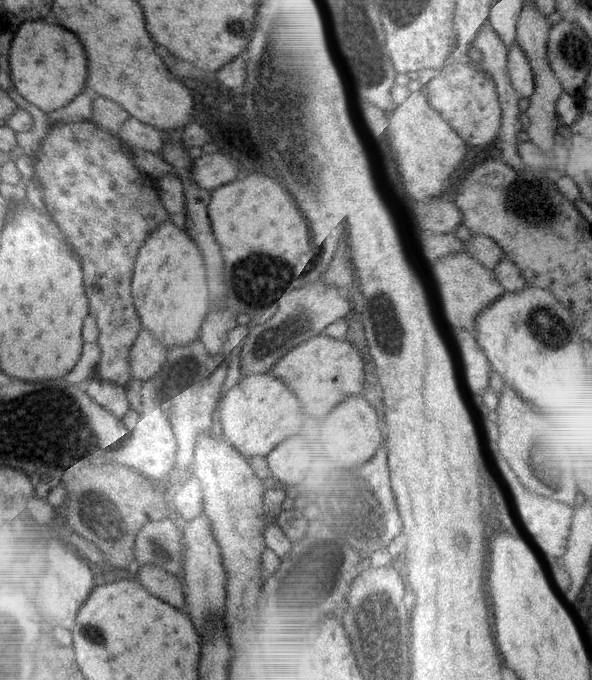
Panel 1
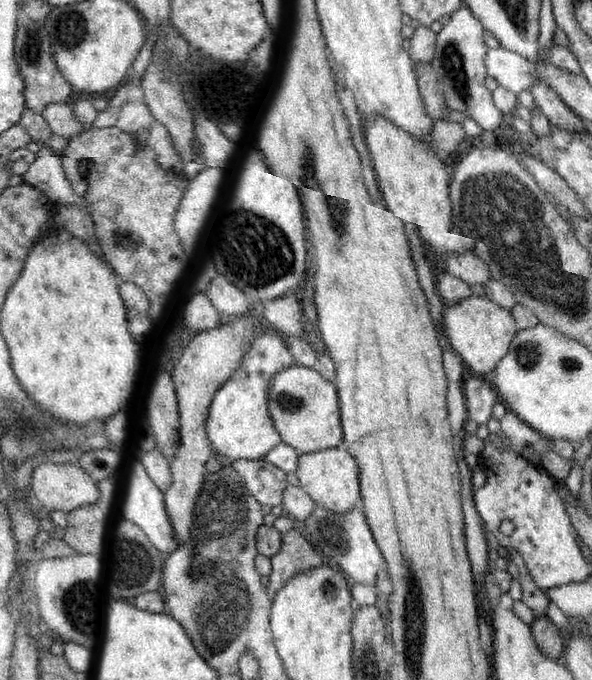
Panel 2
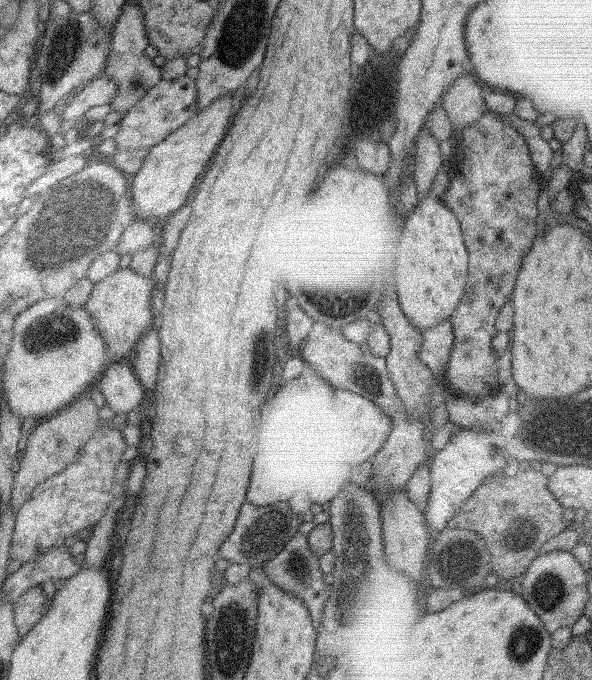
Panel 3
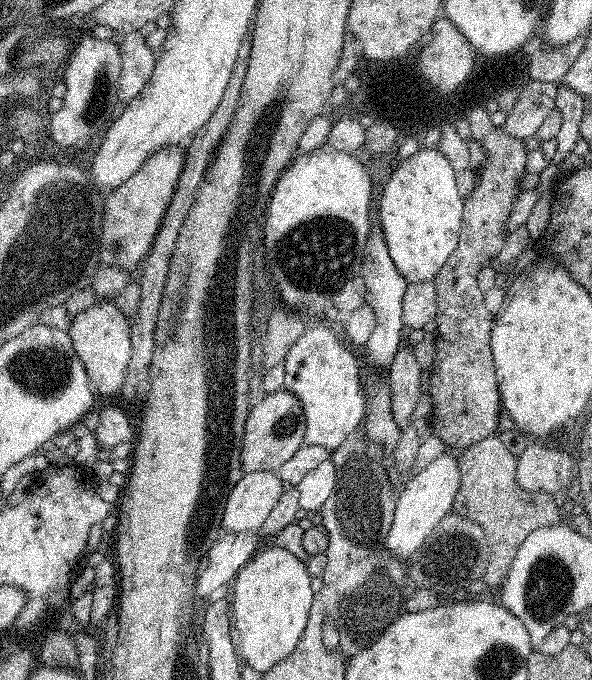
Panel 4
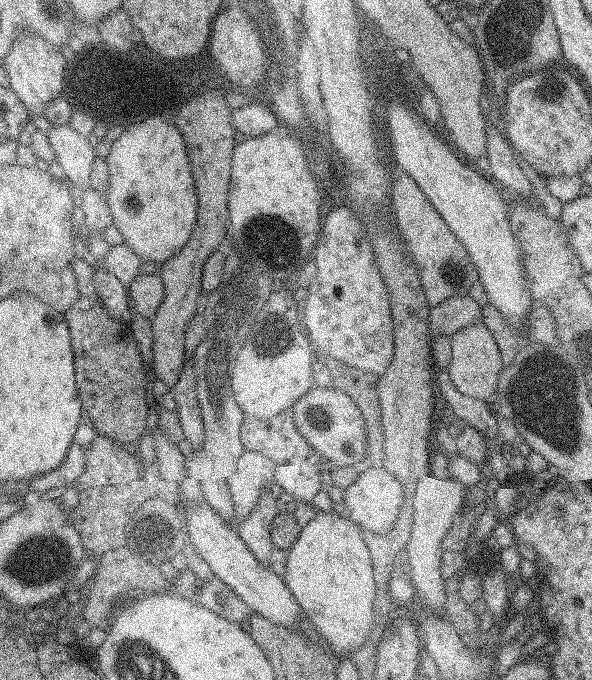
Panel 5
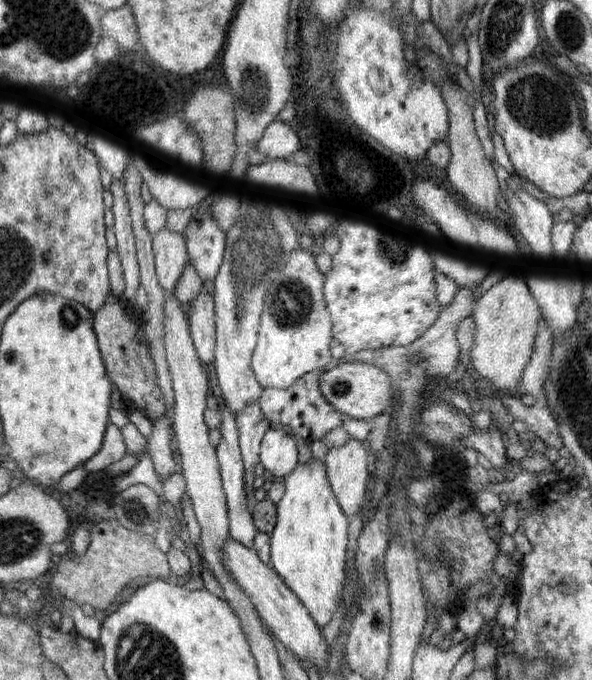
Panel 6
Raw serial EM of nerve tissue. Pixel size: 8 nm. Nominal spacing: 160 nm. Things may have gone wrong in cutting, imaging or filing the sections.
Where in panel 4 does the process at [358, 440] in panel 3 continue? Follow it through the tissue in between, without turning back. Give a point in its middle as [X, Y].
[326, 380]

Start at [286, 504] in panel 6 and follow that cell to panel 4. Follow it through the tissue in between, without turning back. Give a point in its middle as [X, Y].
[273, 596]

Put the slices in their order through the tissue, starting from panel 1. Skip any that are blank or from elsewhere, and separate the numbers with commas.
1, 3, 2, 4, 5, 6

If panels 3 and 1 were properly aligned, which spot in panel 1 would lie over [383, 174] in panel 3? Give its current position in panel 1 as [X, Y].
[214, 180]

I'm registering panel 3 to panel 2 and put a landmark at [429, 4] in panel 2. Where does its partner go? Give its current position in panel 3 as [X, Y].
[166, 36]

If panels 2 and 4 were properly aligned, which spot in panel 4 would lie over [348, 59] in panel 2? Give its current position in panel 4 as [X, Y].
[220, 68]

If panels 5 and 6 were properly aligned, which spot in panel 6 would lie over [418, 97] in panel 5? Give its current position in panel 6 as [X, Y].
[424, 125]

